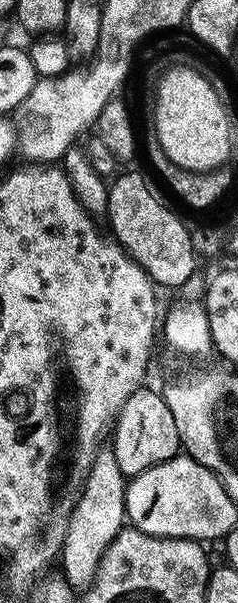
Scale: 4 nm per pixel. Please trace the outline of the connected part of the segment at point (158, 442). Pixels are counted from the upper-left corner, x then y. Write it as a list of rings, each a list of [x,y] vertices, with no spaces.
[[[149,387],[137,389],[124,407],[112,427],[112,448],[116,464],[125,478],[129,479],[179,456],[182,440],[176,431],[176,419],[168,411],[168,403],[161,392],[153,393]]]

